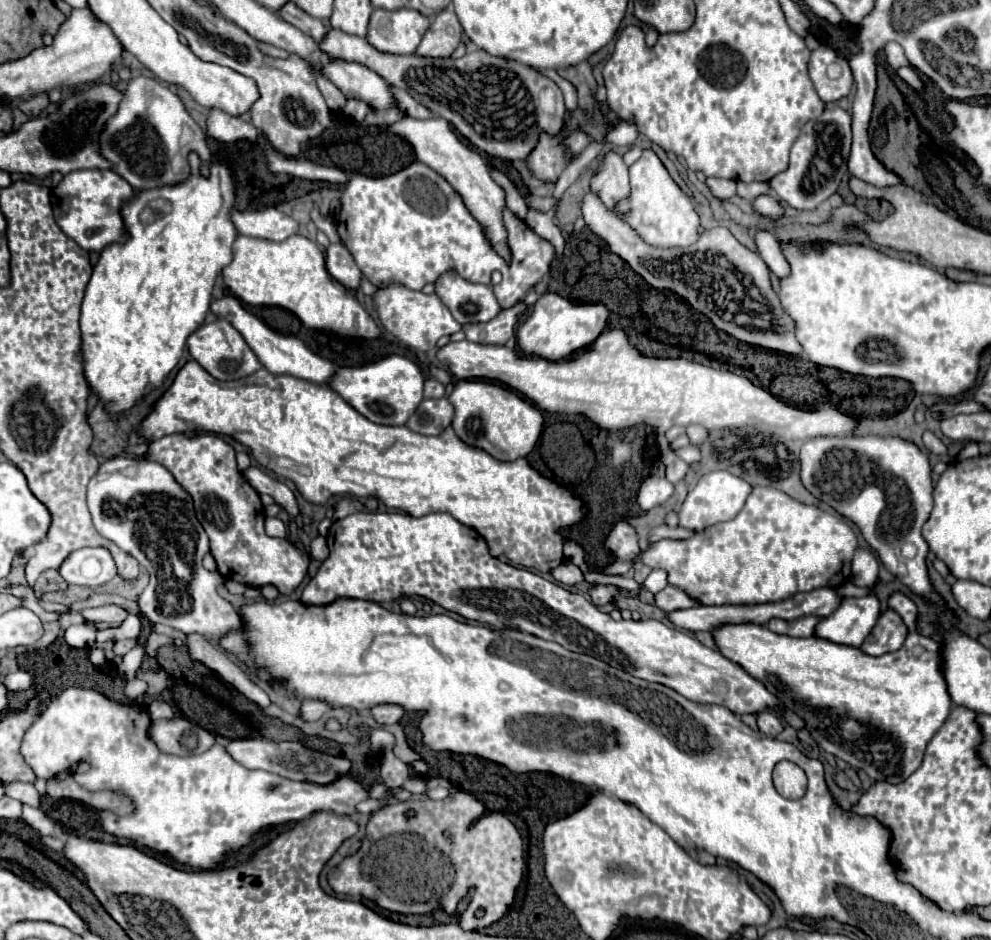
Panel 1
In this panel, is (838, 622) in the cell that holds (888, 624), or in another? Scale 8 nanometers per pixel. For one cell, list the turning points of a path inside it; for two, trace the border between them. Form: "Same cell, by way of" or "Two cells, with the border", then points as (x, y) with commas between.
Two cells, with the border (860, 648), (867, 635), (871, 632), (871, 629), (877, 624), (882, 612)

